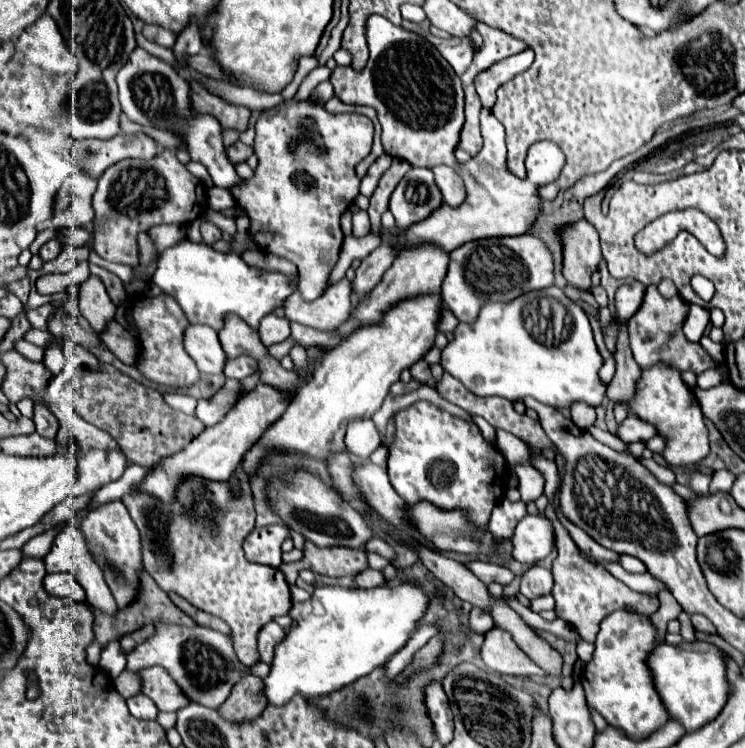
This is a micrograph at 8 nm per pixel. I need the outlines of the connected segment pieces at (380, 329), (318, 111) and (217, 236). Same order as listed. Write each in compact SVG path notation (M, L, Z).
M419 294L391 306L391 310L383 314L381 322L365 324L351 332L323 358L321 366L299 390L285 414L271 424L263 438L251 448L251 452L247 452L241 468L251 474L271 446L299 450L315 456L317 460L323 460L323 456L345 448L343 436L347 424L351 420L371 418L381 408L391 384L399 380L399 374L411 368L433 348L439 312L443 312L443 308L441 294Z
M289 100L275 108L263 110L255 124L255 154L259 158L259 166L251 180L245 180L239 188L231 190L237 206L251 218L249 232L259 248L291 260L299 268L301 296L305 302L313 302L323 296L329 286L329 276L339 260L339 250L343 244L339 218L359 194L355 166L371 152L373 142L373 124L367 116L329 114L323 104L325 102Z
M201 218L201 220L203 220L203 224L201 224L201 236L203 236L203 242L205 242L205 244L213 244L213 242L221 240L221 230L219 230L215 224L207 222L205 218Z

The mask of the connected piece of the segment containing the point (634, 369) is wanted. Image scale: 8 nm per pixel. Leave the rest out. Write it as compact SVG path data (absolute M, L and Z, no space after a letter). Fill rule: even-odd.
M619 322L619 336L617 336L617 348L613 352L615 358L615 376L607 386L607 398L611 402L627 402L631 400L631 392L635 392L635 384L641 376L641 368L633 360L631 348L629 348L629 336L627 336L627 322Z

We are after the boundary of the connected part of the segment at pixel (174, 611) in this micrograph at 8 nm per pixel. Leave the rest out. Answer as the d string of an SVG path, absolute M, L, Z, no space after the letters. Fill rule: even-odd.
M145 570L139 572L139 594L137 594L137 598L135 598L129 606L119 608L119 610L115 612L115 616L105 616L103 612L97 612L97 608L93 608L93 606L89 606L89 608L91 608L93 616L95 616L93 632L97 634L97 640L101 642L101 646L105 646L109 640L119 640L123 634L141 628L145 622L151 622L151 624L157 624L157 622L171 622L171 624L195 626L195 622L193 622L185 612L181 612L181 610L169 600L167 592L163 592L163 590L155 584L155 580L153 580Z

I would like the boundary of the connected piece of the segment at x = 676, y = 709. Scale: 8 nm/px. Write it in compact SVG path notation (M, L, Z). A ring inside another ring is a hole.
M681 642L677 646L661 644L649 656L657 692L673 720L681 722L687 732L699 730L723 710L729 694L727 654L707 642Z

